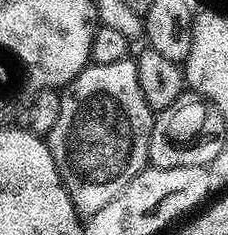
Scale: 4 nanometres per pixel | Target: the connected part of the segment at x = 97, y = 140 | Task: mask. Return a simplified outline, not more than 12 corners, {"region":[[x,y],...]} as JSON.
{"region":[[132,59],[90,63],[47,143],[82,218],[150,167]]}

